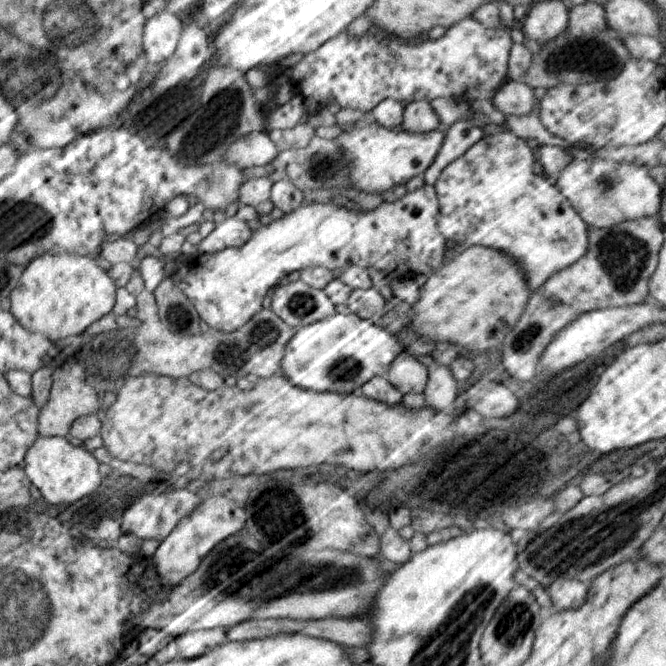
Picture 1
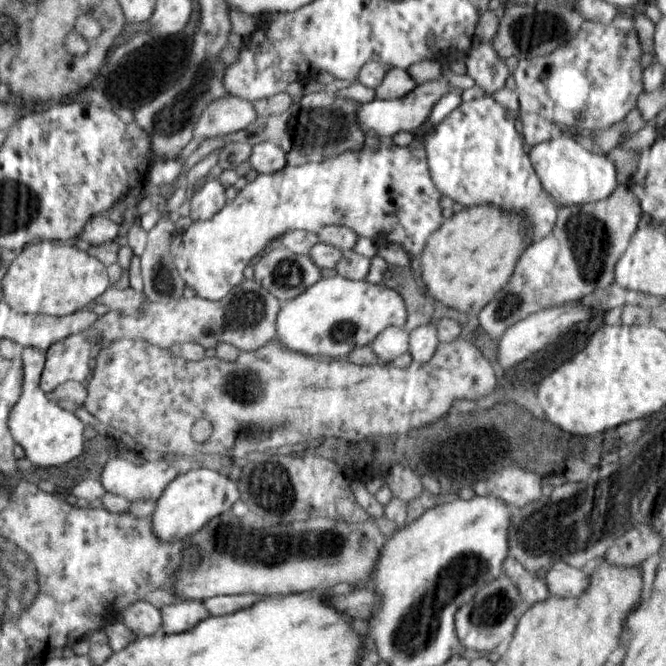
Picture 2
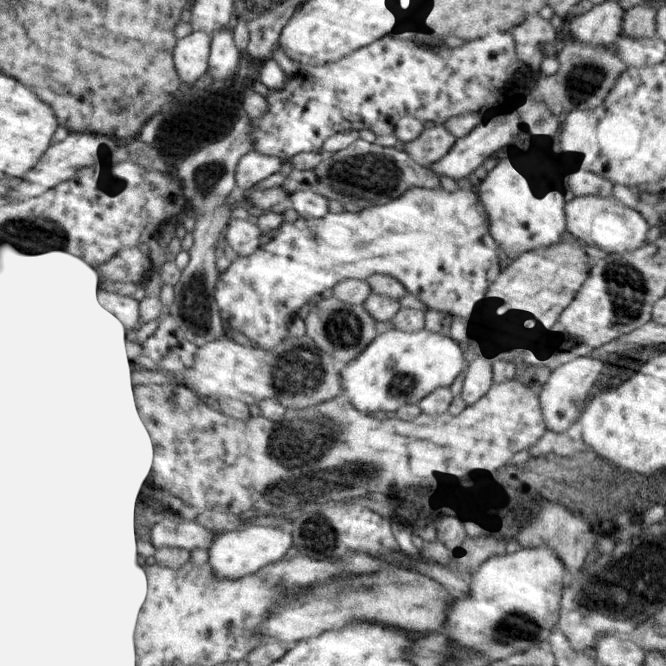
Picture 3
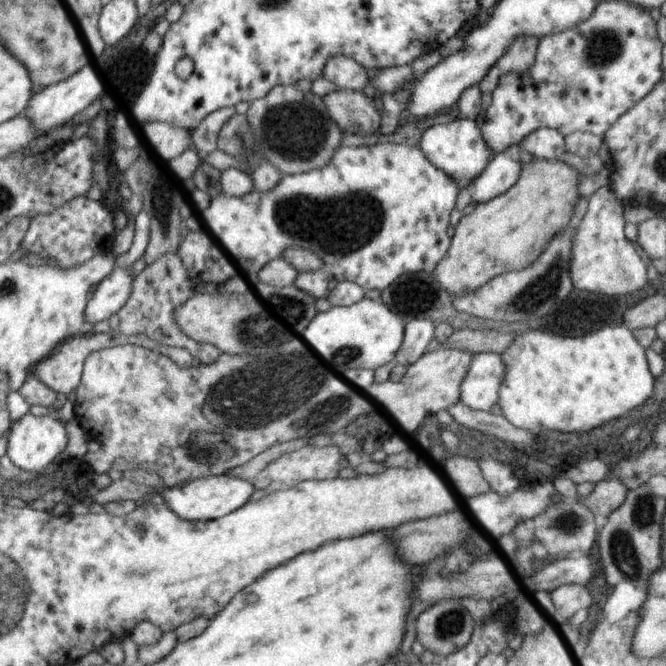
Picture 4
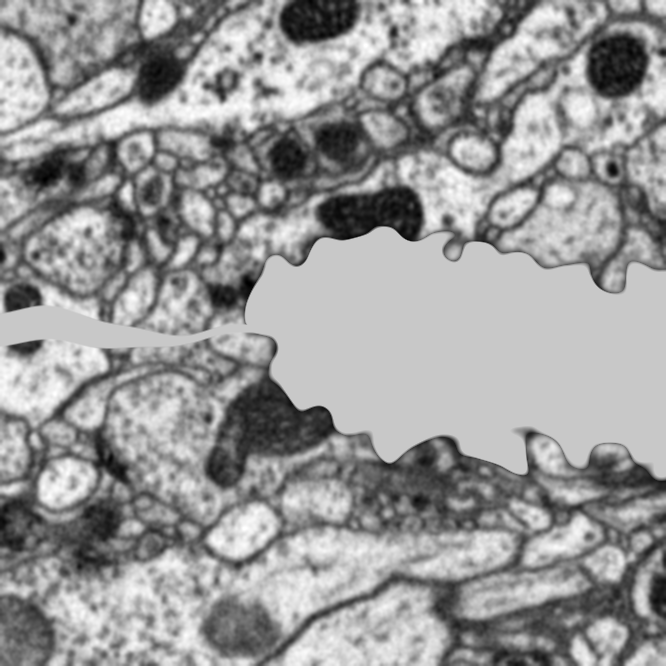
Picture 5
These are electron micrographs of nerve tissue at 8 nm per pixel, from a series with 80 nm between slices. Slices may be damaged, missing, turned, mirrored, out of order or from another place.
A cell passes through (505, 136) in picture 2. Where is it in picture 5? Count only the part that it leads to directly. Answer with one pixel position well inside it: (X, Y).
(474, 153)

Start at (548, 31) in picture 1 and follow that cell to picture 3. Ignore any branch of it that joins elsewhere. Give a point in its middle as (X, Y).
(601, 27)

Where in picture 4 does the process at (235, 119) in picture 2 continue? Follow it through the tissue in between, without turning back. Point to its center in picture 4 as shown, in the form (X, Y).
(170, 142)

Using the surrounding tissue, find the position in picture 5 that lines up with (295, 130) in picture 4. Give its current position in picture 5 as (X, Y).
(337, 142)

